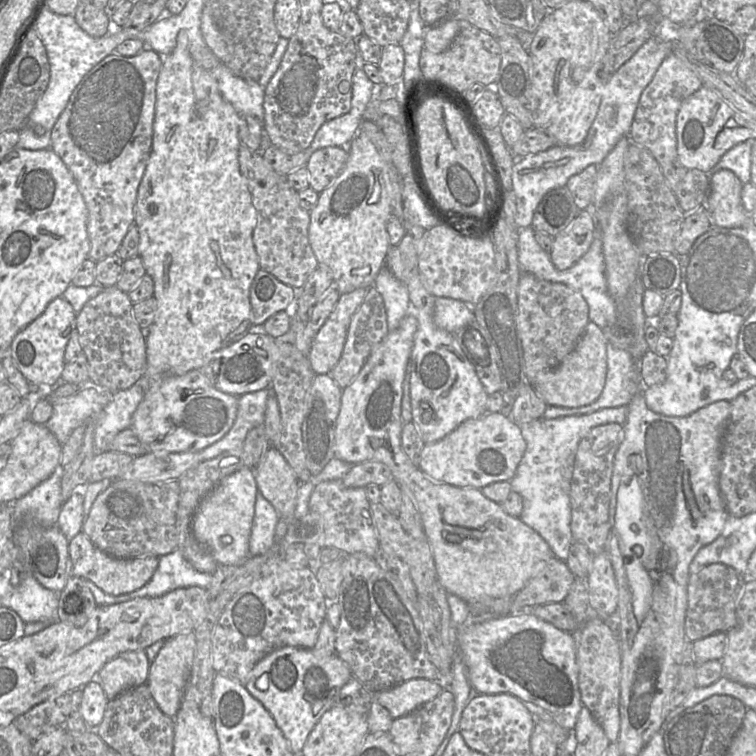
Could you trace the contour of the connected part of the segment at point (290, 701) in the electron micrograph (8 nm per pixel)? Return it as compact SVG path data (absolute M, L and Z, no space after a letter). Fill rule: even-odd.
M285 646L274 650L255 664L244 684L248 692L270 713L287 740L293 754L301 754L303 746L321 716L332 707L336 693L352 678L350 668L335 654L327 657L315 655L312 649ZM260 676L267 676L269 686L265 691L256 688Z

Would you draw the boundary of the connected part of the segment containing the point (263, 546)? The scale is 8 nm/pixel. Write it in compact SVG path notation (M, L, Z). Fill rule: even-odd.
M258 492L249 540L249 556L266 554L276 546L275 531L279 519L276 509Z

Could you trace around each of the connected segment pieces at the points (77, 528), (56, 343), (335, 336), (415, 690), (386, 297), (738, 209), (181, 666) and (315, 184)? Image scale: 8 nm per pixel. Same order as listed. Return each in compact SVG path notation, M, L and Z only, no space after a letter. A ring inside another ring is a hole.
M87 484L76 486L69 499L60 508L57 527L68 541L82 531L85 520L83 502L86 487Z
M60 296L15 335L10 345L10 355L30 384L53 386L60 380L66 363L64 353L70 334L75 329L76 315L72 305Z
M367 289L341 294L339 300L314 339L308 352L316 374L329 373L341 358L351 318L363 302Z
M411 679L372 695L372 700L387 709L394 719L401 718L436 698L443 688L436 682Z
M383 266L373 287L383 297L389 331L395 330L410 312L410 298L406 284L398 280L387 267Z
M719 170L711 175L707 198L703 205L713 225L725 228L747 227L754 224L741 201L743 183L730 170Z
M193 632L169 638L150 664L146 684L160 710L171 718L176 716L181 706L182 696L190 675L195 645Z
M348 146L325 147L314 151L305 166L309 171L309 187L321 193L343 170L348 157Z

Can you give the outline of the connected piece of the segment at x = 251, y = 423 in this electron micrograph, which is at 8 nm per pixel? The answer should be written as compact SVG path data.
M269 389L239 396L237 415L232 427L221 439L199 452L201 461L215 458L223 452L242 447L248 432L264 424L268 397Z

